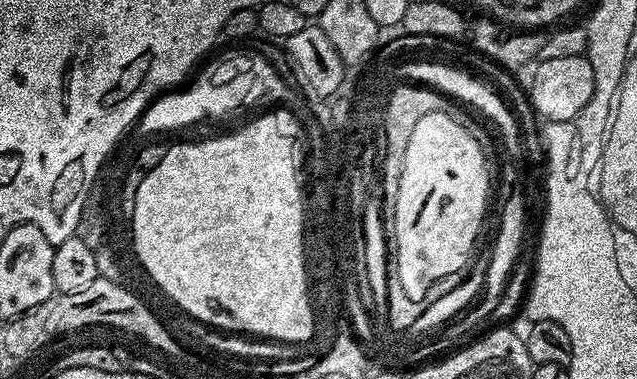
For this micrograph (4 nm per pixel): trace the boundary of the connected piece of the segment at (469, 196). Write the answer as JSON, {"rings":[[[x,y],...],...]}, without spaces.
{"rings":[[[431,112],[416,123],[403,158],[396,205],[391,210],[395,242],[399,242],[399,283],[407,298],[424,301],[433,284],[455,275],[465,263],[464,268],[470,263],[481,223],[485,220],[485,203],[489,200],[489,168],[485,163],[487,157],[479,148],[479,142],[475,142],[453,116],[446,112]]]}

